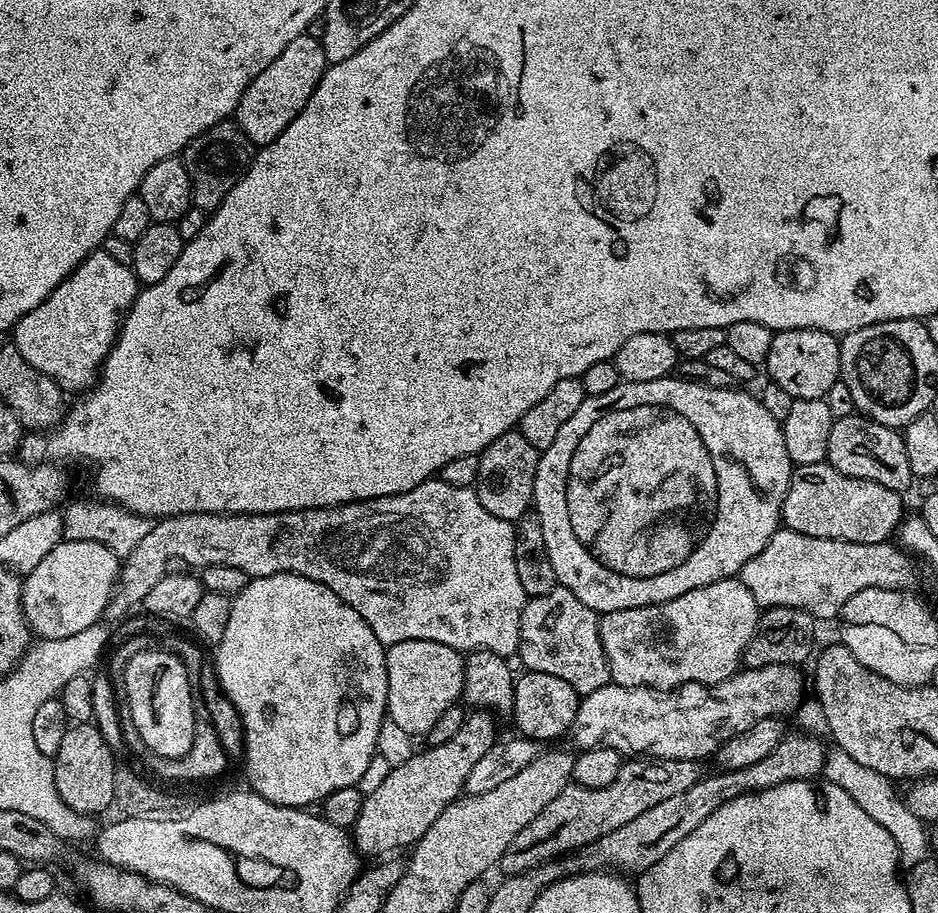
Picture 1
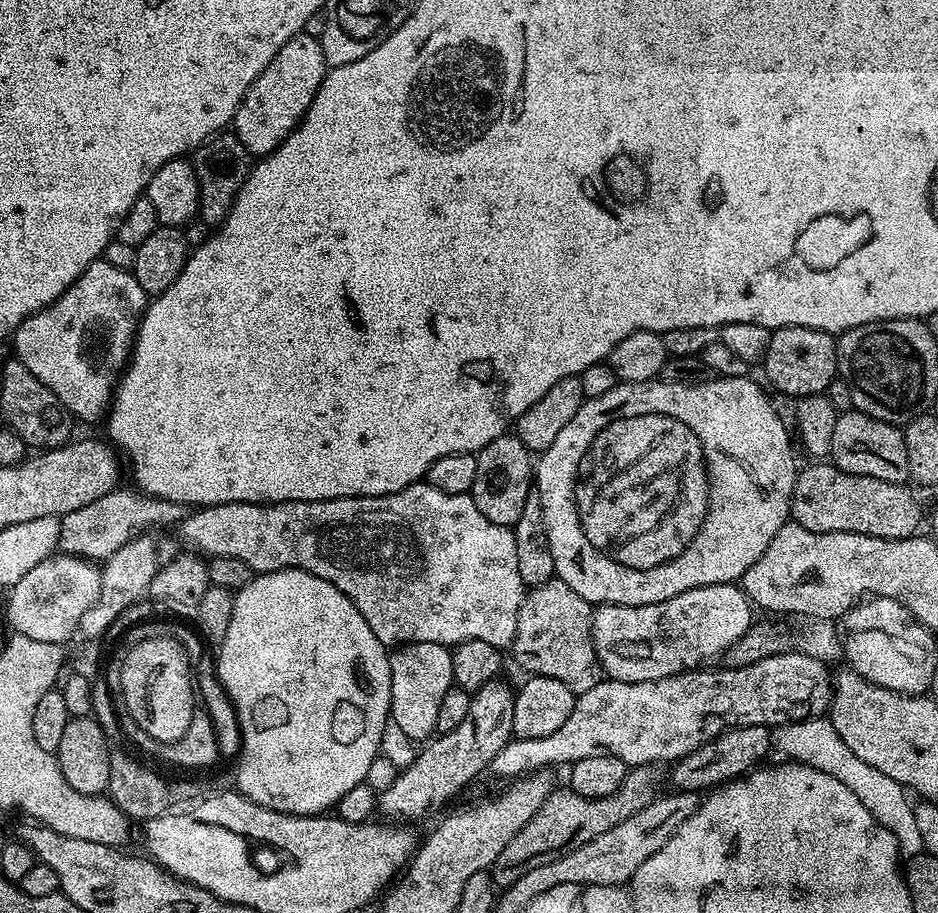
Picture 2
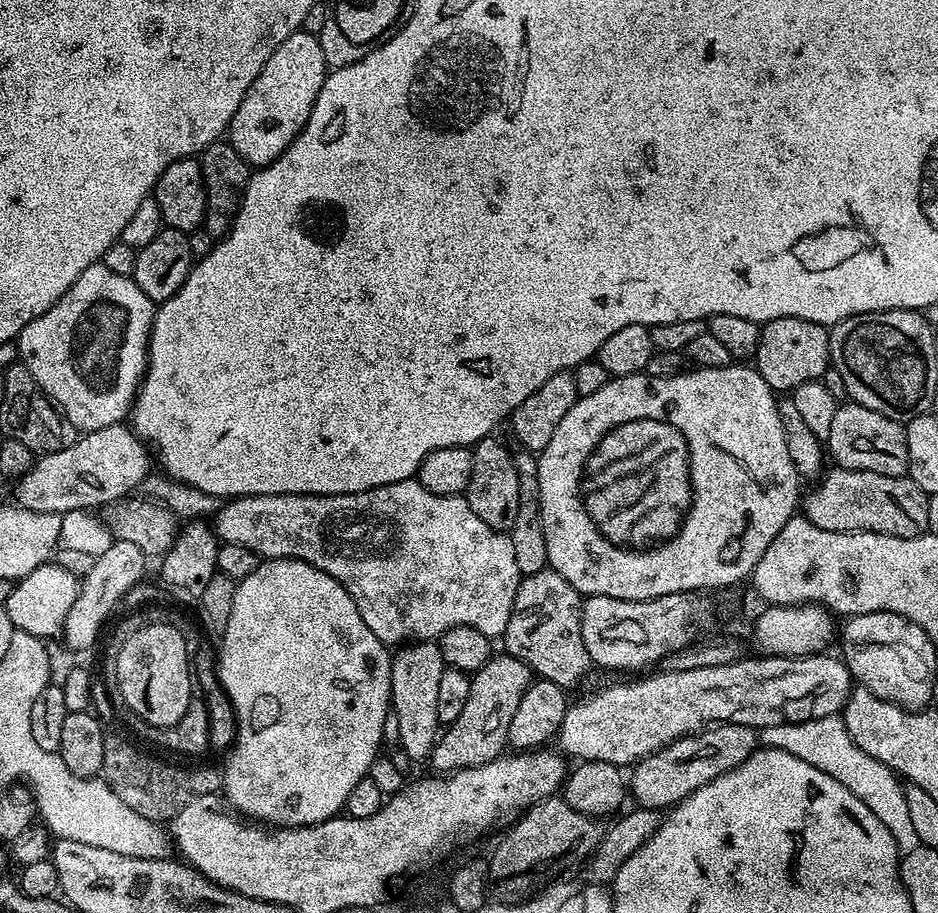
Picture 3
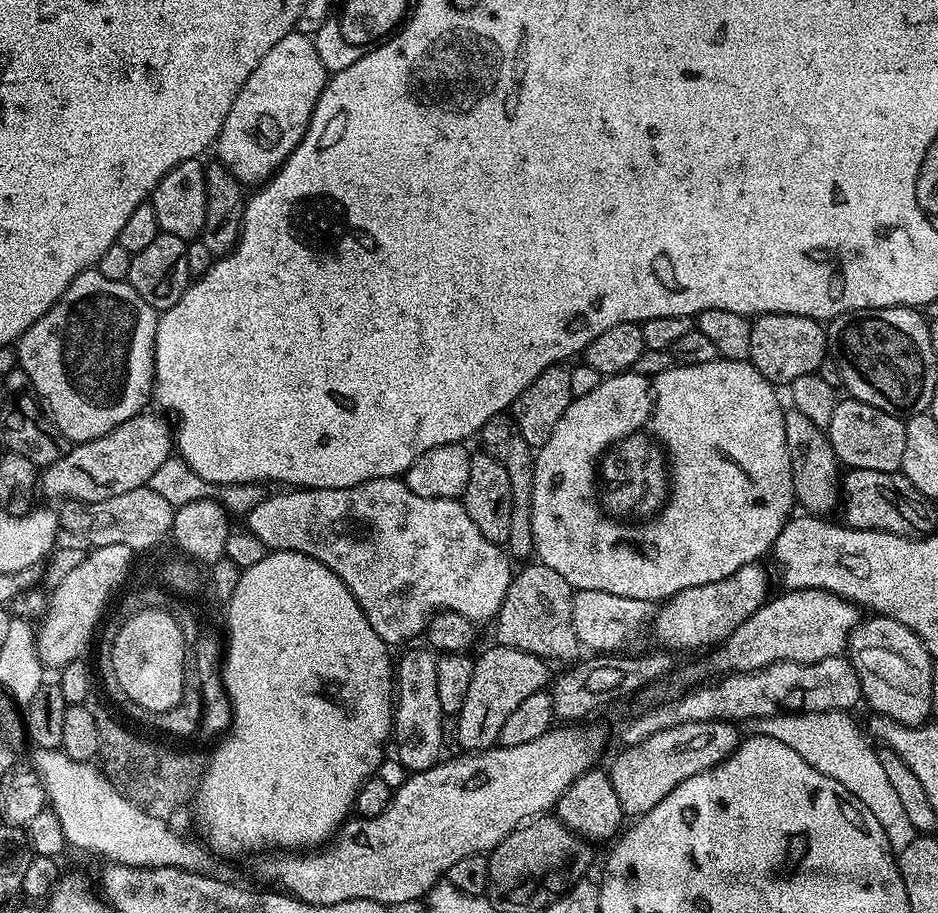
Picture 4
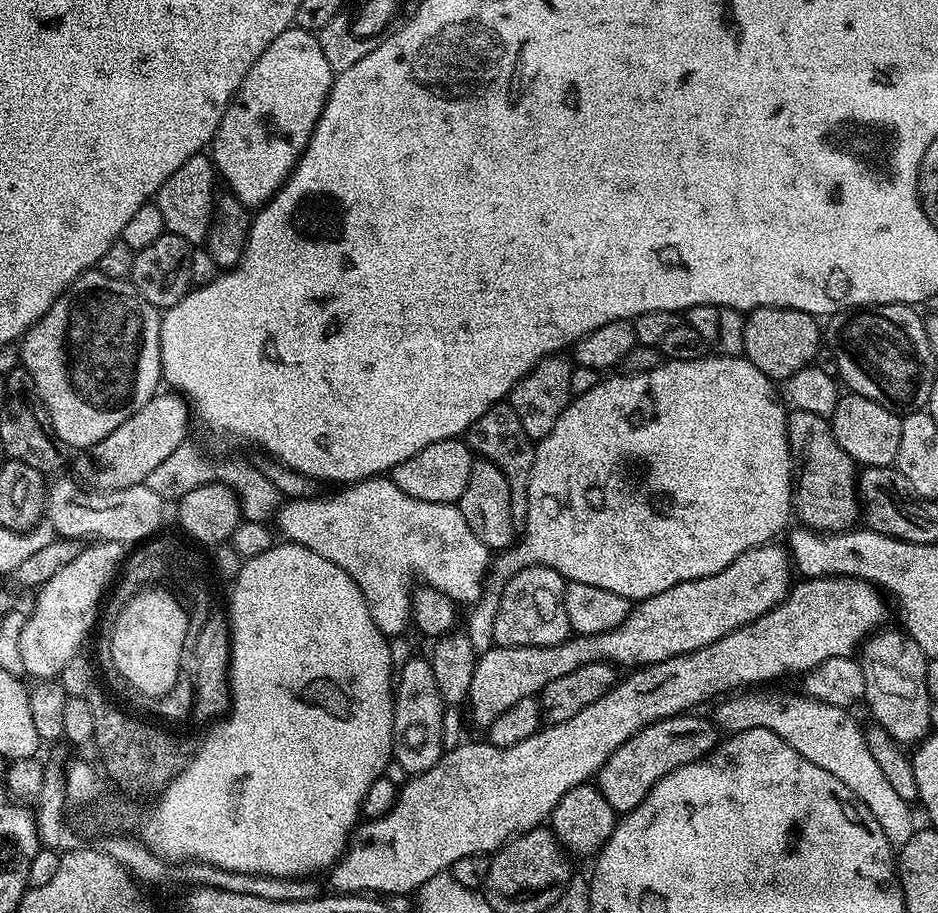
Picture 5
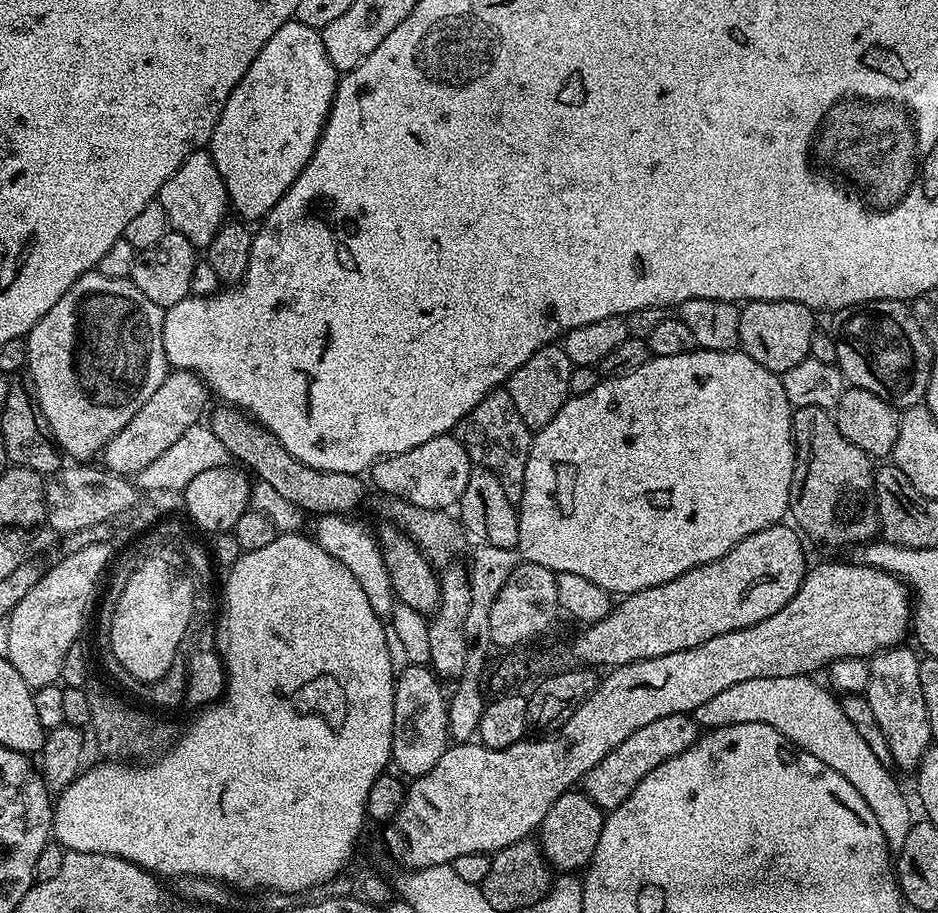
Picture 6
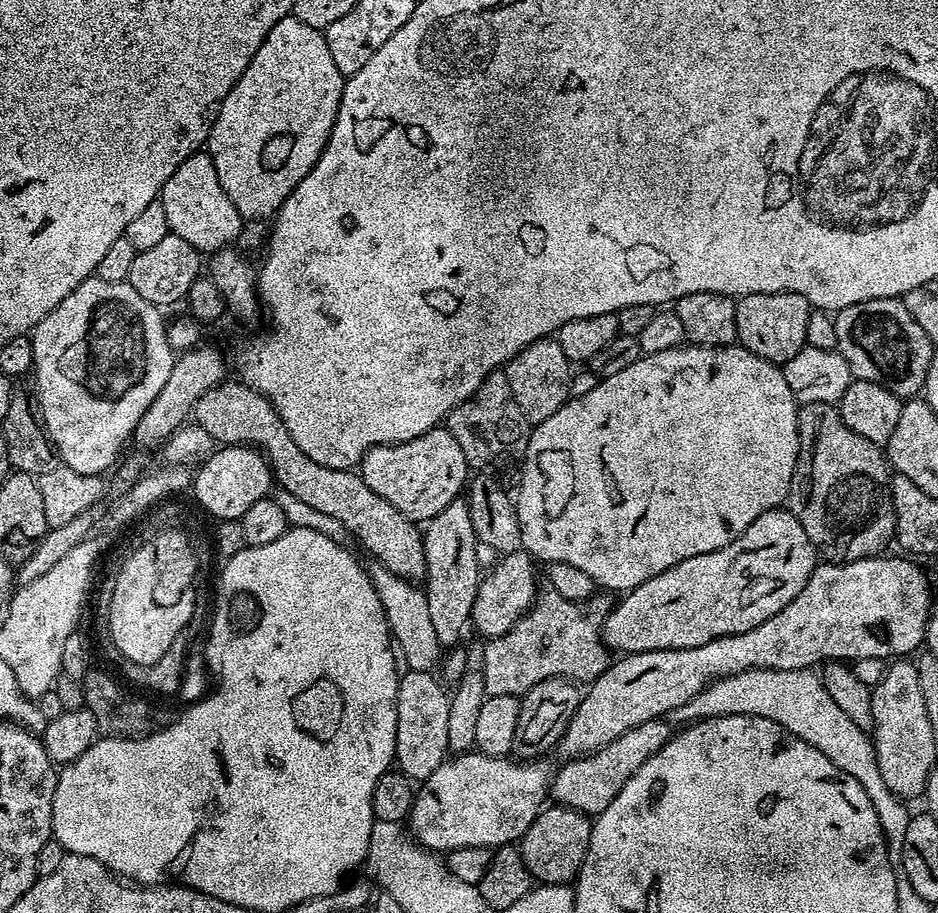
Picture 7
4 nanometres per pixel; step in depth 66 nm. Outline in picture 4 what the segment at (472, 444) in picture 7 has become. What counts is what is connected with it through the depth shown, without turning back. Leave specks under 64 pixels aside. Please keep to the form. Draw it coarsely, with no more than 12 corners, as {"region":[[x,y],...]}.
{"region":[[511,415],[490,418],[478,433],[512,483],[513,561],[535,553],[534,450]]}

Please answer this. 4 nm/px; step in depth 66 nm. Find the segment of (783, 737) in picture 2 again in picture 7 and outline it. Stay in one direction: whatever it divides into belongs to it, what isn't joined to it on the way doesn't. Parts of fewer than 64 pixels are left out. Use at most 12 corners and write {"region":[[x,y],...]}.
{"region":[[807,668],[742,670],[678,709],[684,722],[770,718],[866,790],[886,836],[907,803],[871,735]]}

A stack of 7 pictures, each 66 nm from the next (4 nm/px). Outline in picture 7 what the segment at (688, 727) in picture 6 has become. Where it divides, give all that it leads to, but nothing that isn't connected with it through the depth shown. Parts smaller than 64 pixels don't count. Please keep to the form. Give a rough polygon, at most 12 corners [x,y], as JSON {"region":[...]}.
{"region":[[664,718],[561,763],[551,799],[606,810],[670,735]]}

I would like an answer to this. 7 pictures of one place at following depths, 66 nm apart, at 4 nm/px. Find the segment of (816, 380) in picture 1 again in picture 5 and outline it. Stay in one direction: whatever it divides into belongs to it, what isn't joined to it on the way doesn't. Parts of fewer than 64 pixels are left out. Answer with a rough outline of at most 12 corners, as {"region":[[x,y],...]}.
{"region":[[802,310],[744,317],[743,355],[773,382],[809,367],[821,321]]}

